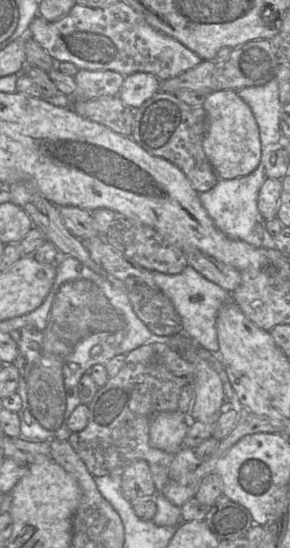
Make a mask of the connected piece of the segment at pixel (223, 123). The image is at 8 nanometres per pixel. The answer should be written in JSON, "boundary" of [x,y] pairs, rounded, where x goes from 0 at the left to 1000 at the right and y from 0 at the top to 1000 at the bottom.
{"boundary":[[[752,164],[714,173],[700,195],[710,203],[700,274],[755,327],[869,316],[900,292],[900,259],[890,226],[855,190],[807,164]]]}

